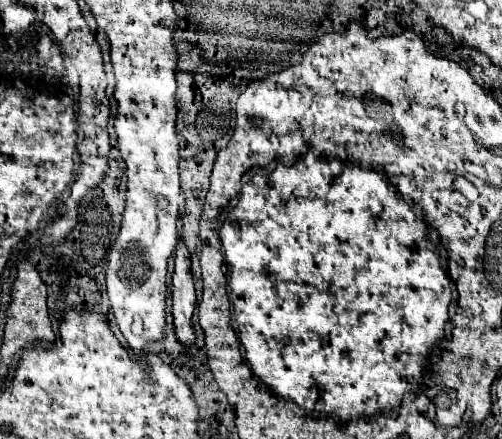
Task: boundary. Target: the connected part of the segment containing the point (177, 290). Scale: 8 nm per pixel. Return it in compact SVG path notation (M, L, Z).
M178 239L174 251L174 275L172 275L172 315L176 325L178 341L186 347L194 343L194 329L190 325L196 307L192 271L190 271L190 251L184 241Z

